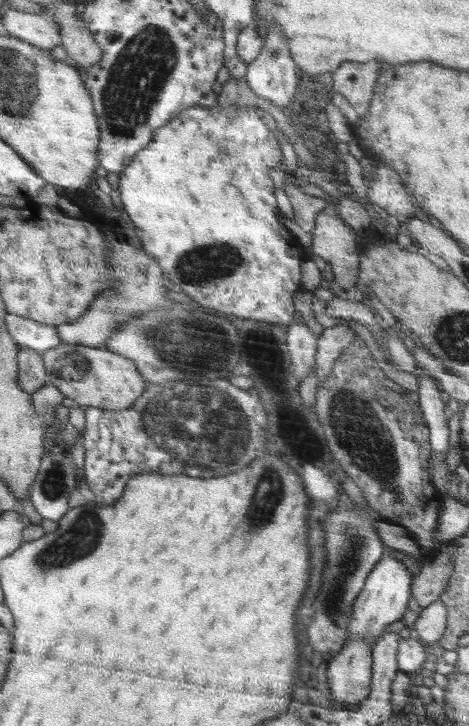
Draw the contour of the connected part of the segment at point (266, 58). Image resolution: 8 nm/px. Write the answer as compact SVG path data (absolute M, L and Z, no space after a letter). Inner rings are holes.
M271 22L263 32L263 48L260 50L259 56L252 63L247 64L246 76L248 85L258 96L274 103L277 107L289 108L295 110L298 101L295 100L294 94L299 86L300 79L296 63L292 57L288 38L282 32L282 28L278 24Z

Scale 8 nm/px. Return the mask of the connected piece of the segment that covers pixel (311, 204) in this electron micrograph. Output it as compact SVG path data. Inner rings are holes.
M284 180L284 191L292 204L294 220L302 230L310 233L316 228L316 214L321 212L322 204L318 198L300 194L297 190L292 180Z

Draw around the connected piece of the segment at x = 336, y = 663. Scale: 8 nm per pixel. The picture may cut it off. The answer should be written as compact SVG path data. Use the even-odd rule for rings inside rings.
M348 637L340 654L328 661L327 677L336 706L356 710L370 694L373 646L362 637Z

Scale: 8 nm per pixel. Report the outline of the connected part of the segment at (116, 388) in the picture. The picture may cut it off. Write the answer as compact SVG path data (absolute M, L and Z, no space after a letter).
M63 343L61 347L46 351L44 360L50 374L49 382L54 383L68 398L73 398L85 408L132 408L150 386L150 382L146 381L138 368L137 360L118 354L106 346Z

